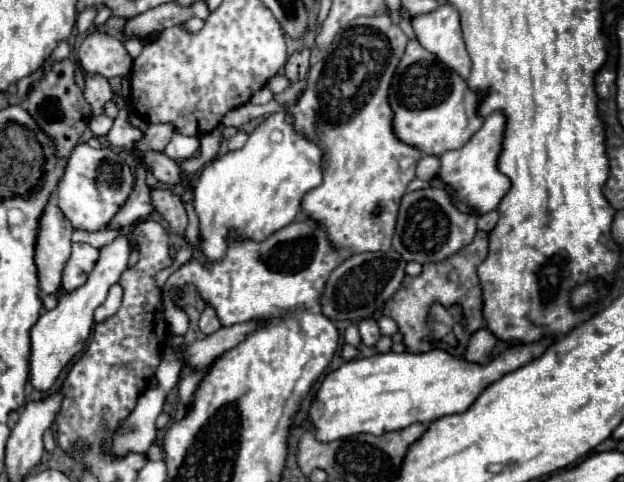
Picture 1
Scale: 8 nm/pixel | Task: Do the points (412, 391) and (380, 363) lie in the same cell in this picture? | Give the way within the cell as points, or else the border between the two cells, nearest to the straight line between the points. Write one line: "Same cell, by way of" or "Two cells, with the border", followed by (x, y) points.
Same cell, by way of (403, 365)

